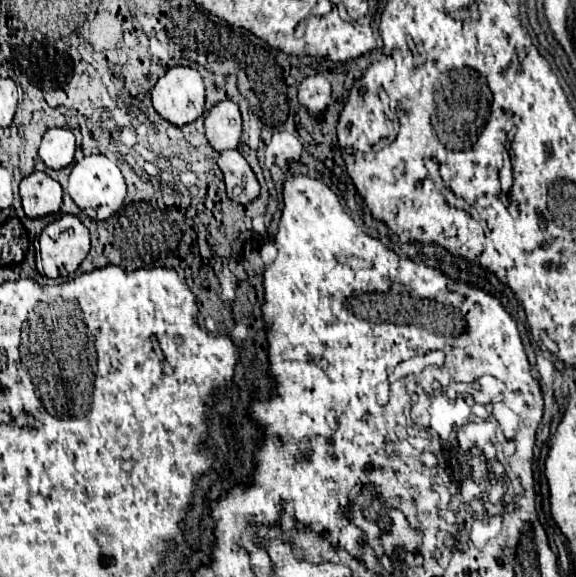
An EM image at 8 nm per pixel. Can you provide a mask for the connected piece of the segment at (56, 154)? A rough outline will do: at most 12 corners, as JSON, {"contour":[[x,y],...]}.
{"contour":[[50,128],[42,136],[40,158],[60,170],[74,160],[74,134]]}

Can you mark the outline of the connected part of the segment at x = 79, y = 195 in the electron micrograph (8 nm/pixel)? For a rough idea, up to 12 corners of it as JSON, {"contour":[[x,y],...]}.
{"contour":[[102,154],[74,164],[66,192],[92,220],[124,204],[126,182]]}

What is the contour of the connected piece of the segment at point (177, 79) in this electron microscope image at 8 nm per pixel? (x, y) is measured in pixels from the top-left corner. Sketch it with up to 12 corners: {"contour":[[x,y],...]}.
{"contour":[[188,66],[156,82],[152,104],[174,126],[204,112],[204,80]]}

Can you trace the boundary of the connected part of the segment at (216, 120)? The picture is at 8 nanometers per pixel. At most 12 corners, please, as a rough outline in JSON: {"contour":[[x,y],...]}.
{"contour":[[232,100],[216,104],[204,118],[216,152],[238,146],[242,116]]}

